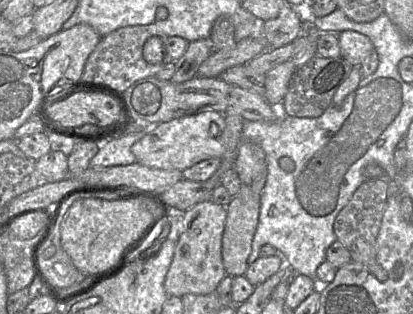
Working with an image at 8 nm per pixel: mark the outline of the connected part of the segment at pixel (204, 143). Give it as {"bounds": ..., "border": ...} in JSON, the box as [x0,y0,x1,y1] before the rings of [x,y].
{"bounds":[131,110,226,171],"border":[[[208,110],[160,123],[146,133],[131,148],[136,161],[150,168],[184,171],[210,158],[222,158],[225,153],[226,120],[223,113]]]}

